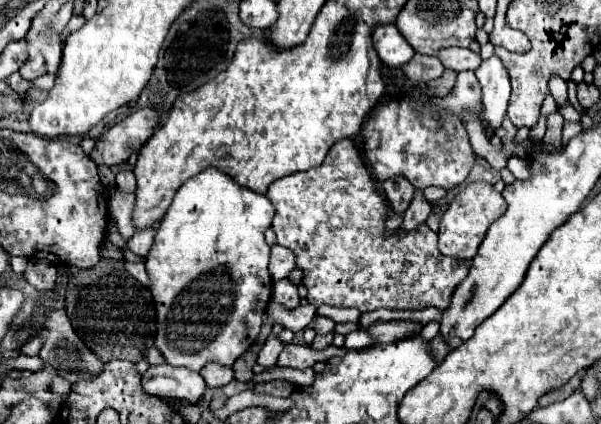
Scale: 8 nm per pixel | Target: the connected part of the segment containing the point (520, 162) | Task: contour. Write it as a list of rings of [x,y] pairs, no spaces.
[[[512,157],[510,161],[508,161],[508,169],[514,173],[514,177],[516,179],[528,179],[530,175],[530,171],[528,171],[528,163],[526,163],[526,159],[518,159],[518,157]]]

